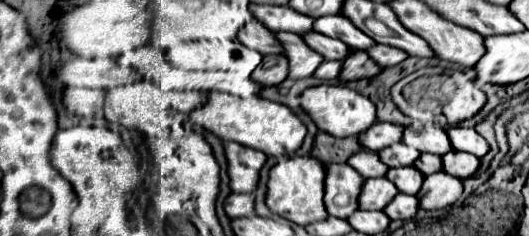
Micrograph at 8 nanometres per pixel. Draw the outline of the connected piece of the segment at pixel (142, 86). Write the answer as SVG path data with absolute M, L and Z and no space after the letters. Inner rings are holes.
M139 80L139 82L133 82L133 84L107 88L101 112L103 112L103 118L109 120L109 122L117 122L125 128L139 130L147 136L163 136L163 134L169 134L171 124L177 116L177 110L173 110L171 102L173 102L171 96L167 92L163 92L161 86L157 86L155 82L149 82L149 80ZM169 118L173 118L173 120L169 120Z

